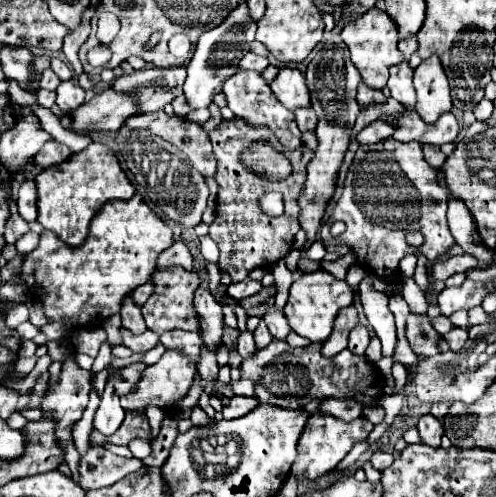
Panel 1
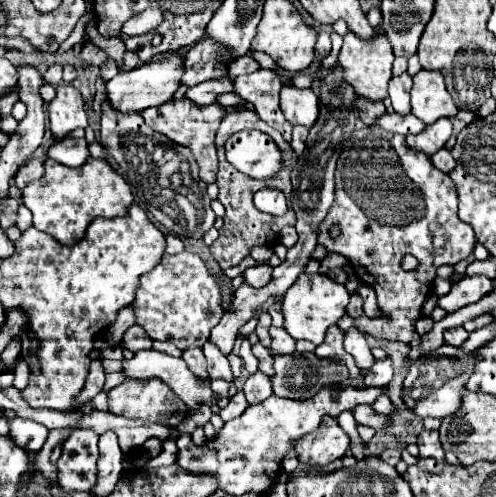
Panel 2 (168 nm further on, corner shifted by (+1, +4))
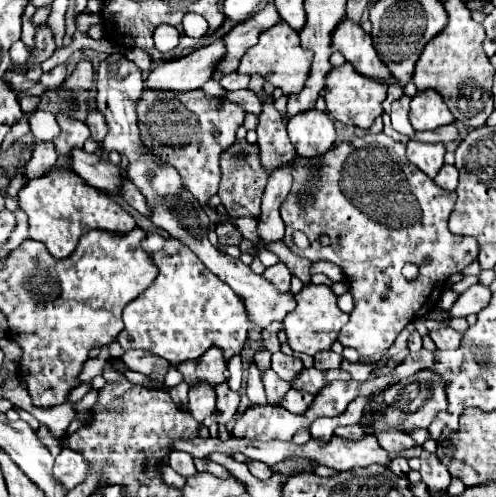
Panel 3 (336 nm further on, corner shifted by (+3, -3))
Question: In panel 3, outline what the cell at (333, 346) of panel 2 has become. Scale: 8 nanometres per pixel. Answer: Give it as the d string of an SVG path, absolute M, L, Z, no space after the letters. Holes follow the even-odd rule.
M331 350L315 354L315 368L317 368L317 370L339 368L341 362L343 362L343 356L341 356L341 354L335 354L335 352L331 352Z

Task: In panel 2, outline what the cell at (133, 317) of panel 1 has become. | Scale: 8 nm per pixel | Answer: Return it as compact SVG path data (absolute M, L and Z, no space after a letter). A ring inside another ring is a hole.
M133 325L125 331L125 335L121 339L121 347L129 349L129 351L151 349L151 337L145 335L145 329L141 329L141 325Z

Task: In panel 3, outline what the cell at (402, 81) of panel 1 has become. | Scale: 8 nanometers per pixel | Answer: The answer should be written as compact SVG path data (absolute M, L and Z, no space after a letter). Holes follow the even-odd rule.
M403 96L399 98L397 102L393 102L393 108L391 108L391 122L393 122L393 128L401 134L405 134L407 138L415 138L415 130L411 128L409 124L409 102L411 98L409 96Z

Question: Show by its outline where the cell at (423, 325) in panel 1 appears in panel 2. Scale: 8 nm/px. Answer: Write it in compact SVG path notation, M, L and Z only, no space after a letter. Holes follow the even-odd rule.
M365 127L365 141L357 137L349 137L343 145L341 157L337 161L337 193L335 193L335 203L327 213L327 219L321 221L317 237L318 244L325 245L327 251L341 253L349 259L353 269L361 275L357 275L363 283L371 285L377 293L377 303L379 307L389 315L389 321L381 319L369 319L365 317L361 305L361 299L351 299L347 305L347 313L353 315L355 327L361 329L363 333L369 333L373 337L381 339L395 339L395 341L405 341L409 343L415 333L415 323L421 319L421 305L425 297L433 289L433 279L437 267L445 263L459 263L465 259L475 245L475 233L471 225L459 221L457 217L457 191L451 177L443 171L439 171L431 159L425 153L419 153L417 149L411 147L401 147L397 149L393 145L393 139L383 137L383 129L377 127ZM339 223L341 235L339 239L329 239L329 225ZM405 255L415 255L419 259L419 267L415 271L405 271L401 267L401 259Z

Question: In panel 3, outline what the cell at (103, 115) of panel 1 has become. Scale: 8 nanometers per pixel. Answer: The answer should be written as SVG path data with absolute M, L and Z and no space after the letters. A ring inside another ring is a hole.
M221 38L209 46L197 48L191 54L159 64L147 78L147 88L175 88L175 92L189 92L201 88L225 58L227 50Z

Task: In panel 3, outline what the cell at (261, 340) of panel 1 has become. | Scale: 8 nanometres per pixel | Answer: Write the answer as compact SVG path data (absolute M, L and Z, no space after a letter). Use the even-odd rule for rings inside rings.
M275 322L275 324L269 324L265 330L263 330L263 344L269 352L279 352L281 344L279 344L279 338L277 334L283 330L283 324L281 322Z

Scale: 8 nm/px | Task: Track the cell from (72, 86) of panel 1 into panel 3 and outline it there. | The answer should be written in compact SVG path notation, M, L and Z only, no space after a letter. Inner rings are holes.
M57 114L59 126L61 126L61 136L57 136L53 140L55 148L59 154L69 156L73 148L83 148L85 140L89 138L87 126L75 118L71 118L69 114Z

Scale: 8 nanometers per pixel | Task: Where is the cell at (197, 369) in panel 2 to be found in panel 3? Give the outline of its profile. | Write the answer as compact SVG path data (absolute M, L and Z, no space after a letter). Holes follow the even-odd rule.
M199 384L189 390L189 412L199 422L215 412L215 402L217 402L215 390L207 388L207 384Z

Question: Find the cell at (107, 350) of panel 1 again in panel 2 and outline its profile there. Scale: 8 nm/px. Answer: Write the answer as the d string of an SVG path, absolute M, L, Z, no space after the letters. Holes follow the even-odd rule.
M95 359L90 364L85 382L85 393L81 395L81 403L87 401L87 399L93 399L101 392L103 385L105 385L105 371L103 371L103 365L101 365L101 359Z

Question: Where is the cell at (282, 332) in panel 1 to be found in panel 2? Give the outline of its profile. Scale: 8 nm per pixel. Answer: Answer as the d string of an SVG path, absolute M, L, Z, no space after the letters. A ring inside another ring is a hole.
M271 325L269 327L269 333L271 333L271 351L273 353L289 355L289 353L295 351L295 339L283 327Z

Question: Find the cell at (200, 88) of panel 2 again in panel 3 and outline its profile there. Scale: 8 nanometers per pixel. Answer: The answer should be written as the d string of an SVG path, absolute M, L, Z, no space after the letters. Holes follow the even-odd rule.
M251 90L229 92L225 98L231 100L231 102L237 102L245 112L251 112L251 114L255 114L255 116L259 116L261 110L263 110L263 106L261 106L261 102L259 102L259 96L257 96L257 94L251 94Z

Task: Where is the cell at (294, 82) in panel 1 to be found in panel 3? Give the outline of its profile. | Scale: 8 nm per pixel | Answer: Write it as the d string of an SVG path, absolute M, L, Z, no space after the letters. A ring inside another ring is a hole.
M319 110L303 112L303 116L295 116L295 120L289 120L287 132L297 154L305 158L321 156L329 152L337 142L333 122Z

